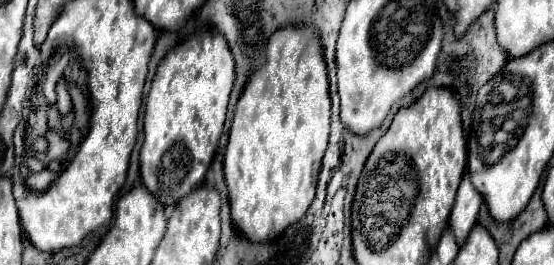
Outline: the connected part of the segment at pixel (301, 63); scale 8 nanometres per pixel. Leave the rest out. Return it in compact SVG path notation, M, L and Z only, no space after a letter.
M303 27L295 29L297 31L289 33L273 33L267 41L265 65L259 67L259 71L255 71L255 75L247 81L247 87L235 105L229 143L223 159L225 181L231 199L231 219L237 229L255 243L275 239L285 231L285 227L299 221L307 213L315 197L317 175L329 141L329 79L319 33L301 31Z

